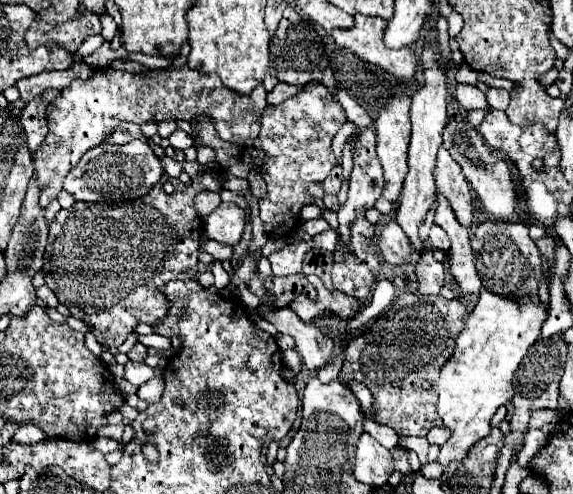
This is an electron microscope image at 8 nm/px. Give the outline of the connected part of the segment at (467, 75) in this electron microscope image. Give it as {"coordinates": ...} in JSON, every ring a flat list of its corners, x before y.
{"coordinates":[[463,64,457,69,455,80,457,83,465,83,475,85,477,83,478,72,473,70,469,65]]}

